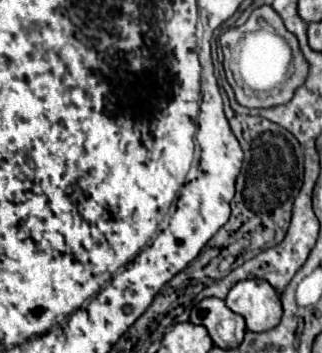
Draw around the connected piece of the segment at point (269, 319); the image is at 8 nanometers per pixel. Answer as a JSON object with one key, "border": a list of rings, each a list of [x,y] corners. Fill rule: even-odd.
{"border":[[[263,279],[239,281],[231,287],[227,307],[247,319],[247,329],[261,333],[279,325],[281,301],[277,291]]]}

